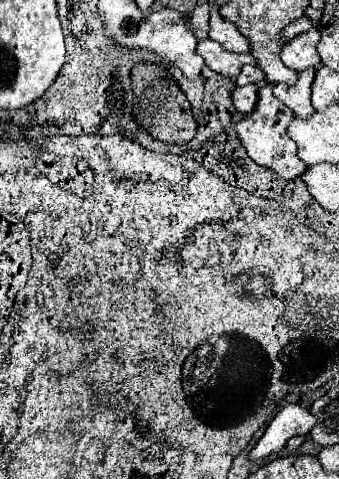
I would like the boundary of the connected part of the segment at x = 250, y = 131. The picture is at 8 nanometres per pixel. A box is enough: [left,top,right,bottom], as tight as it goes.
[235,83,307,181]

